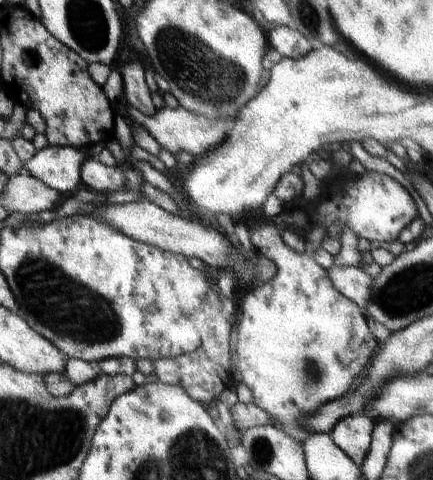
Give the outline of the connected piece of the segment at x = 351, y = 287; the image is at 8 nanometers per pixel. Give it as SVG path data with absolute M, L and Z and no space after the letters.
M361 266L335 267L327 271L334 287L344 297L353 301L365 311L371 301L373 277L370 277Z

